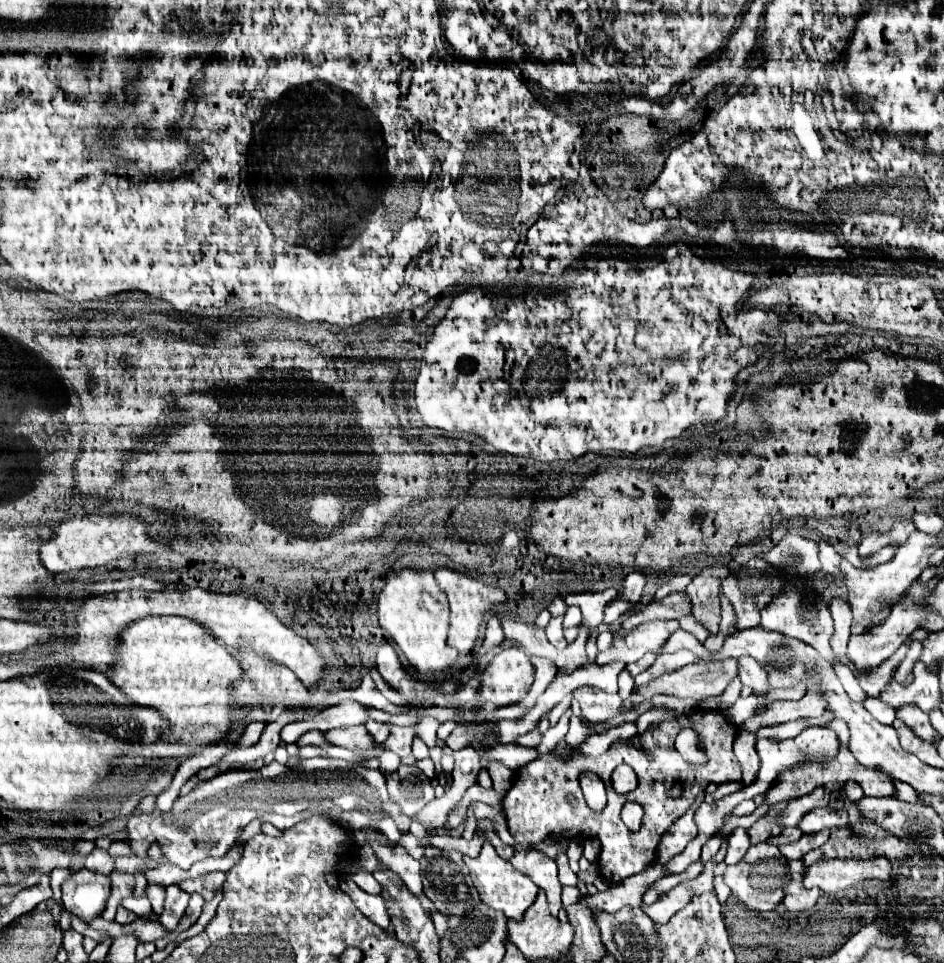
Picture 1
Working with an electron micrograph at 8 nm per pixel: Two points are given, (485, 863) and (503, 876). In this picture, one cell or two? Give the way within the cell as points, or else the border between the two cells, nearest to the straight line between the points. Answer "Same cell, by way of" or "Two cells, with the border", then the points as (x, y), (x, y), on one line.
Same cell, by way of (494, 869)

